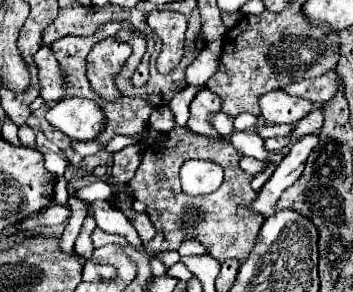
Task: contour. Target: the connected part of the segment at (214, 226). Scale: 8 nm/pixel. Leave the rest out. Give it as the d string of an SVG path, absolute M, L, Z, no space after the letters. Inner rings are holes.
M174 128L168 142L152 144L144 150L142 164L138 166L136 176L130 180L130 188L134 198L146 204L146 214L150 214L148 218L156 228L156 236L146 244L148 252L178 250L186 238L196 238L218 262L224 262L228 258L244 262L248 258L264 218L248 210L248 204L256 198L256 192L250 188L250 174L238 166L240 156L242 154L234 150L228 140L212 142L202 136L190 136L186 134L186 128ZM188 158L210 158L220 164L224 168L222 186L212 194L196 198L182 194L176 182L176 172Z

